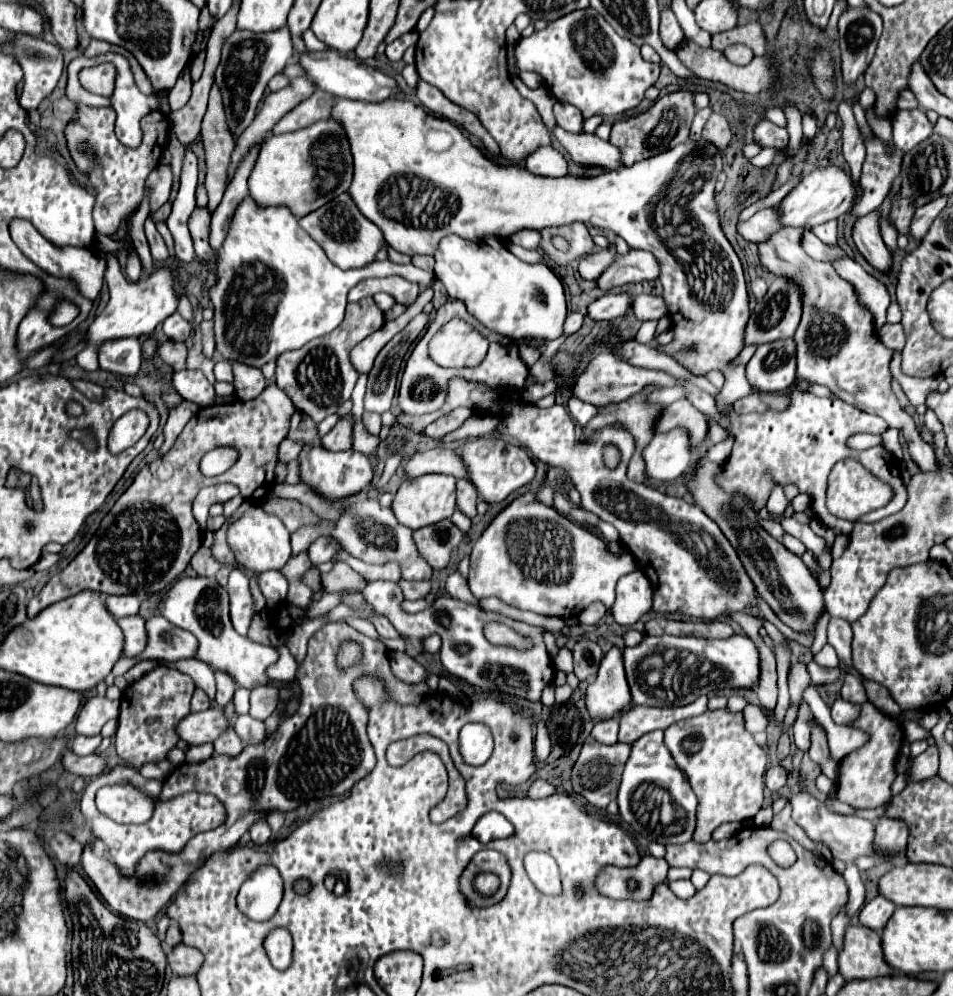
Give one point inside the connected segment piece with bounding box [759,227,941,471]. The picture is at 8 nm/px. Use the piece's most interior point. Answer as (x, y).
(836, 343)

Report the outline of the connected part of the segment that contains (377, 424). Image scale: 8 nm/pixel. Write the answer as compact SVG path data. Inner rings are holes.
M363 413L363 425L367 427L367 431L369 433L373 433L373 435L379 435L379 431L381 431L381 417L379 415L375 415L375 413Z

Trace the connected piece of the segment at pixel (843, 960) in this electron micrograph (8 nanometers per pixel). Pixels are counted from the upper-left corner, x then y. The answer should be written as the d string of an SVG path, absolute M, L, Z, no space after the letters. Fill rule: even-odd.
M849 925L845 929L843 951L839 953L839 973L851 979L873 979L893 975L893 969L883 961L879 933L863 925Z

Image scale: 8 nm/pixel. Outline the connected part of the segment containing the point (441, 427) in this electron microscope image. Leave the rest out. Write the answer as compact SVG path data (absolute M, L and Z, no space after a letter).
M455 409L453 415L443 415L439 417L435 423L431 423L427 429L425 429L425 437L441 437L453 429L457 429L465 419L469 419L473 413L471 409Z

